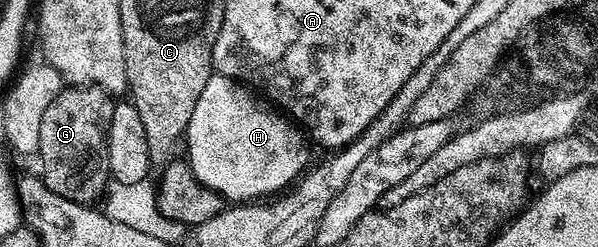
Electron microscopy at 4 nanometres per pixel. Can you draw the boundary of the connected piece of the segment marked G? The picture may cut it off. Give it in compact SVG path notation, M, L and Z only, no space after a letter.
M66 86L52 99L40 119L39 148L37 159L42 159L40 179L56 194L74 200L77 204L93 205L94 199L107 190L108 169L106 166L106 127L110 125L115 101L111 93L93 86Z

